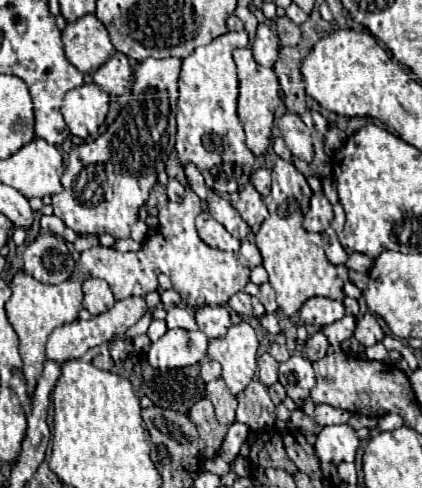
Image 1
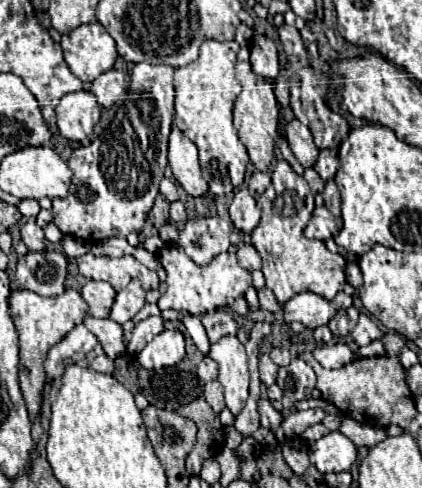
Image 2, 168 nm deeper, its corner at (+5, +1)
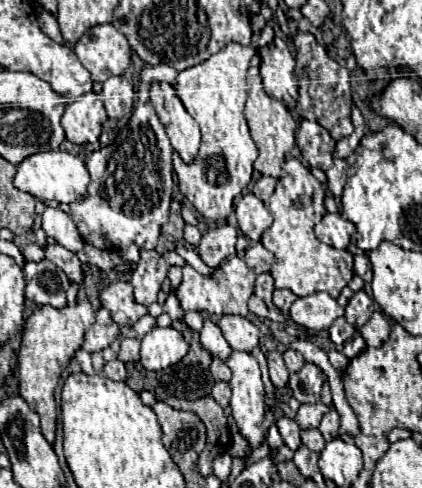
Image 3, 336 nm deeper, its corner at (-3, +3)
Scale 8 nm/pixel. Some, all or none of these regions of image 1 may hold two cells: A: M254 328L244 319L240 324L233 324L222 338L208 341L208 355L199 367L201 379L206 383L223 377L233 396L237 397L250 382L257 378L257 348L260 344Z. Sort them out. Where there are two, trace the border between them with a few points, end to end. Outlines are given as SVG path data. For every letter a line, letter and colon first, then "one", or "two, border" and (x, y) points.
A: two, border (207, 357), (214, 359), (220, 365), (222, 376)

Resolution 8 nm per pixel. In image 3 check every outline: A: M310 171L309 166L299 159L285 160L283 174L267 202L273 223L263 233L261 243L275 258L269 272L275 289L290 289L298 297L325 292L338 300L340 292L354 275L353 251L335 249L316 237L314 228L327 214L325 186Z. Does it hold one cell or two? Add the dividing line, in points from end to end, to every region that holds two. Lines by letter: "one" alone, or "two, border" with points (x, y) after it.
A: one

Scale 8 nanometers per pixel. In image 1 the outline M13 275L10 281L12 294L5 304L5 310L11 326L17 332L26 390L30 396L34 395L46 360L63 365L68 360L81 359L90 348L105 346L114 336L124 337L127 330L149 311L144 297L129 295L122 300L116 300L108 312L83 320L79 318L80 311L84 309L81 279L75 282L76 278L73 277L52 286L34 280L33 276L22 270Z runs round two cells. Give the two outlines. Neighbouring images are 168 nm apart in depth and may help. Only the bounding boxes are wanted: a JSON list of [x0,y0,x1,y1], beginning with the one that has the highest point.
[[5,271,84,395],[46,295,149,363]]

